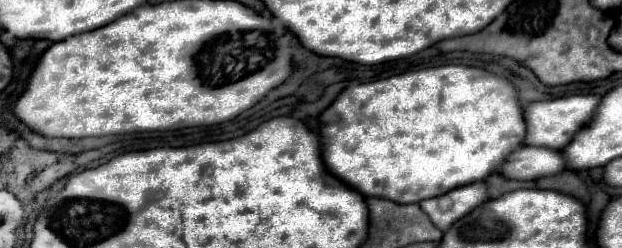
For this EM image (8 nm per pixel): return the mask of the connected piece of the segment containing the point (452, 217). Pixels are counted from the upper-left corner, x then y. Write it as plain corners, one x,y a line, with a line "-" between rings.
479,181
479,183
469,183
467,187
457,187
447,195
425,199
419,205
435,223
435,227
439,227
441,231
447,231
449,223
455,223
459,217
467,215
467,211
479,207
479,203
485,203
487,199
489,199
487,185

